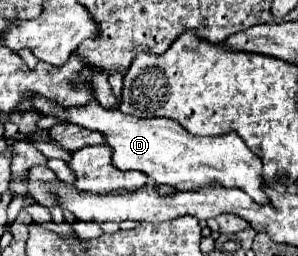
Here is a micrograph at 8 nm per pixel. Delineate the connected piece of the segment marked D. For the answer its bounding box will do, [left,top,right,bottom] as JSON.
[17,94,267,202]

